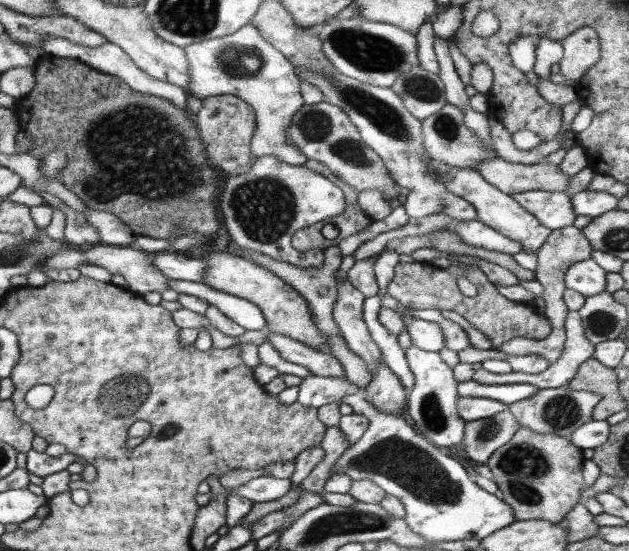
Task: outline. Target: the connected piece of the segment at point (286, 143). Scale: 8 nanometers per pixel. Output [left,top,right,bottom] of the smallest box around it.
[183,23,309,166]

